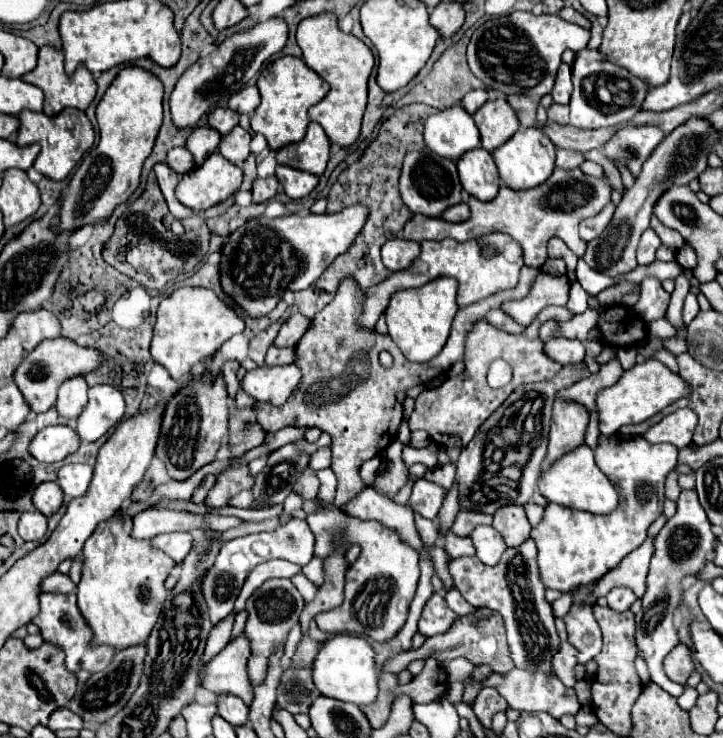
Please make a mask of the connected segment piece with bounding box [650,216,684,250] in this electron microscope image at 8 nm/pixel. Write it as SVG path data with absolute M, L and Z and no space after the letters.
M654 216L652 218L652 224L650 224L650 228L660 236L660 240L662 240L662 244L664 246L668 246L668 248L674 248L674 250L680 250L682 246L684 246L684 240L682 240L682 236L678 234L678 232L674 232L674 230L670 230L670 228L662 228L662 224L658 224L658 218Z

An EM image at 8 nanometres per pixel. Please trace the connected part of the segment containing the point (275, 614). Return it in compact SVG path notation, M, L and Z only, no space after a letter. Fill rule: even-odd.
M286 578L266 580L248 598L248 602L246 602L248 620L246 620L246 626L244 626L244 634L246 634L246 638L250 642L250 648L252 648L252 654L248 658L248 676L250 676L250 682L254 686L266 678L266 660L268 660L270 652L274 652L274 648L286 640L288 632L298 622L302 608L304 608L304 598L296 590L296 586Z

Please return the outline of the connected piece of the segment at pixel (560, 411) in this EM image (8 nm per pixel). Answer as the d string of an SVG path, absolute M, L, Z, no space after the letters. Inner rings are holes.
M556 398L554 412L552 412L552 426L550 426L550 446L548 446L548 460L564 456L574 446L584 444L584 432L588 426L590 412L586 406L576 404L572 400Z

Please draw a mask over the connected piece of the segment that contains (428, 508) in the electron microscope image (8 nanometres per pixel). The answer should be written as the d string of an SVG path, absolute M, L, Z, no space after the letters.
M420 478L420 480L416 480L416 484L412 488L412 496L410 496L408 506L412 508L412 512L420 514L422 518L434 520L438 516L438 510L442 506L444 498L446 498L446 490Z

